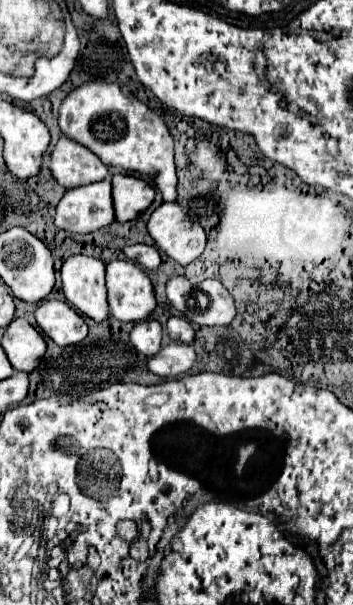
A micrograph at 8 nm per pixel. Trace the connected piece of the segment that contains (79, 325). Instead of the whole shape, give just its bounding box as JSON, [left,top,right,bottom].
[36,300,88,346]

